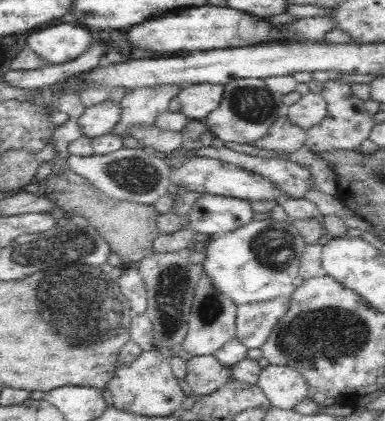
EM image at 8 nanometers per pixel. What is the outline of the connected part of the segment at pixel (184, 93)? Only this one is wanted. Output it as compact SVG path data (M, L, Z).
M193 84L183 86L177 94L180 112L189 120L202 121L219 107L224 86L219 84Z

